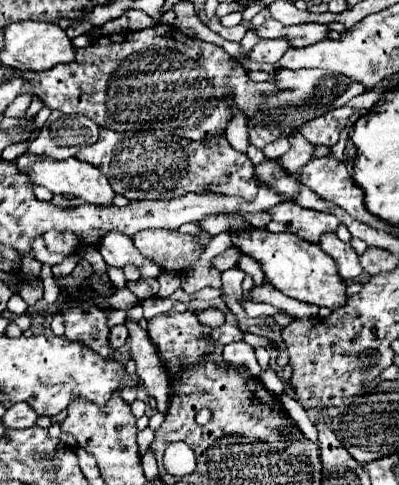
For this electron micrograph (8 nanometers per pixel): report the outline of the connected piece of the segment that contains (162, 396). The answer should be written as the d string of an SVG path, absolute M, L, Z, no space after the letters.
M129 319L125 321L129 329L129 345L131 345L131 357L137 363L137 373L147 387L149 395L157 399L157 409L161 413L167 413L169 409L169 377L167 371L155 351L155 345L149 341L147 331L139 327L137 321Z

